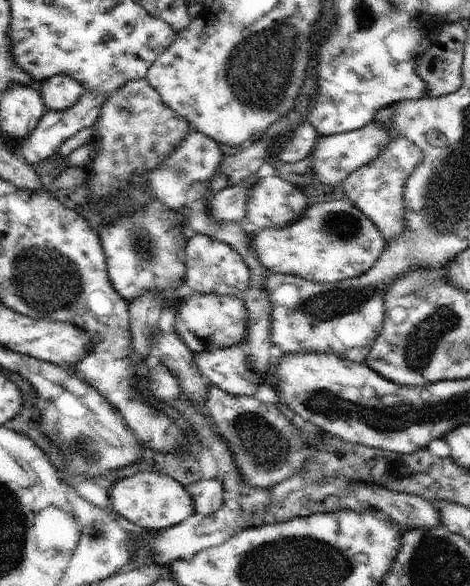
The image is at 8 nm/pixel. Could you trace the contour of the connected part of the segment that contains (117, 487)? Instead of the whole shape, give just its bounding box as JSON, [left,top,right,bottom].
[108,471,196,531]

